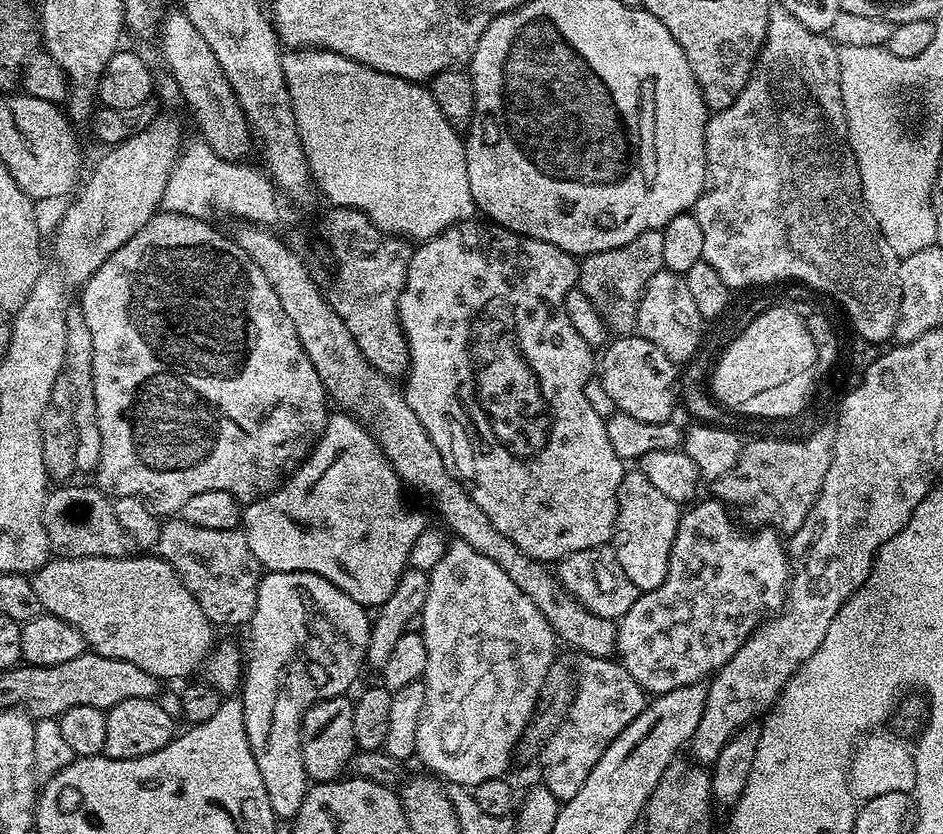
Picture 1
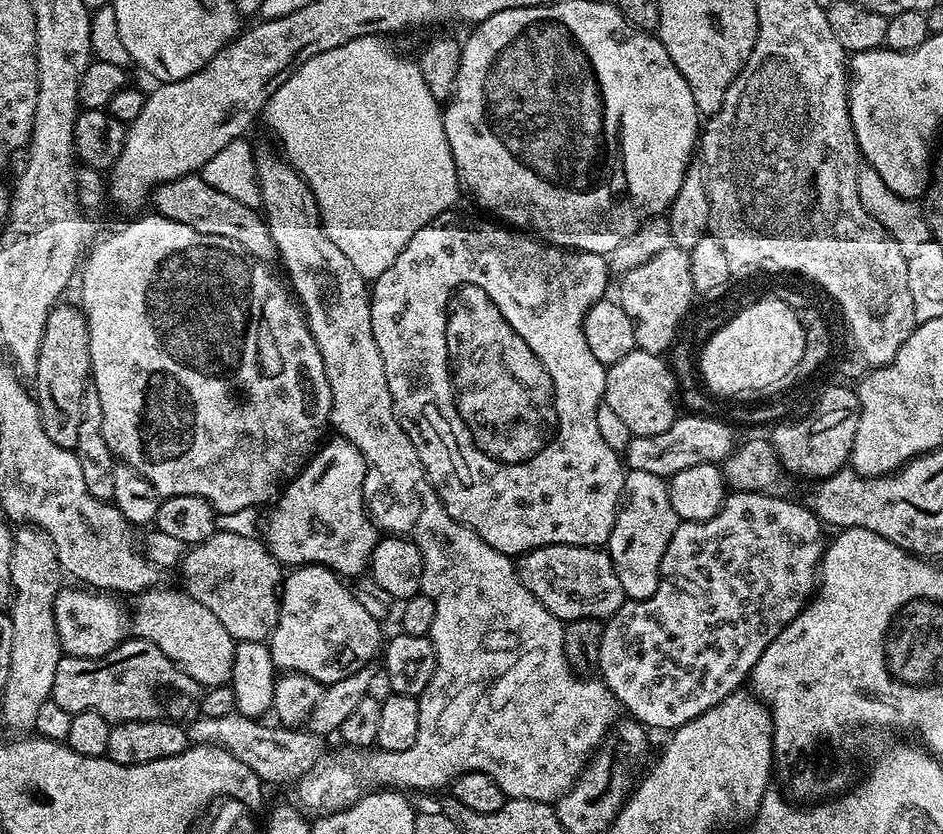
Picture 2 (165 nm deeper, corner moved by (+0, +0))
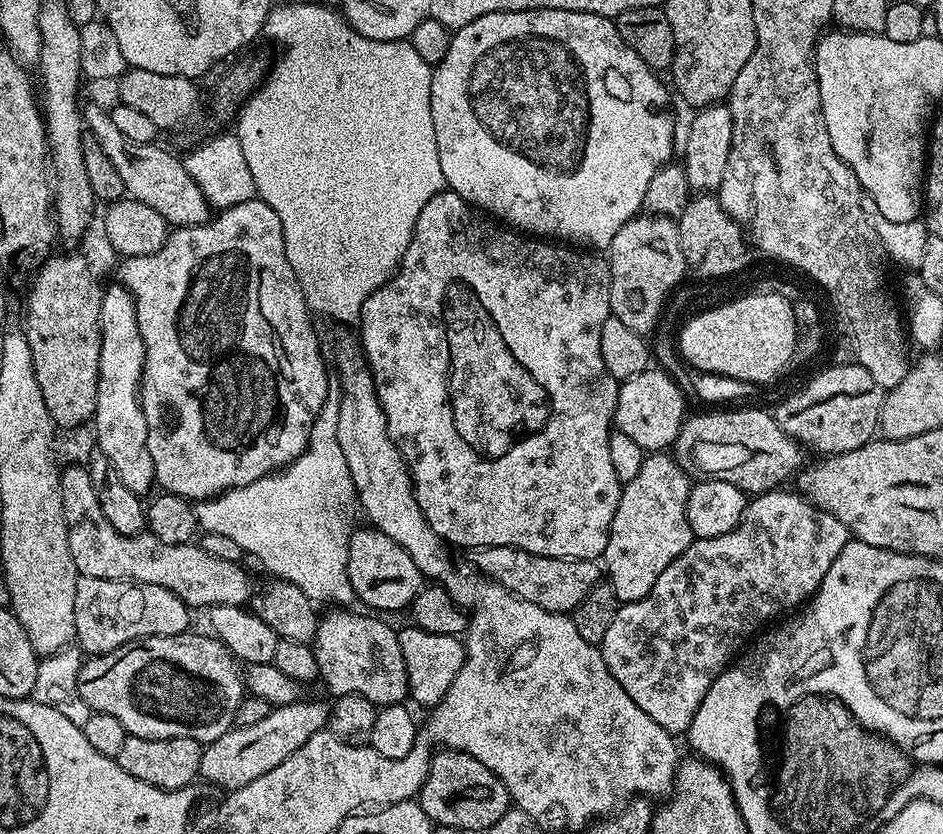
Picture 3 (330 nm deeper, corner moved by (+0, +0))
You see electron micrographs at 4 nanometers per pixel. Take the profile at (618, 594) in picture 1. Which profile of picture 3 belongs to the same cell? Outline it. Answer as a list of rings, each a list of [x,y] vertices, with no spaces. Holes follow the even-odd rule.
[[[510,546],[482,548],[475,556],[475,567],[488,579],[498,582],[515,596],[534,602],[534,606],[542,606],[542,610],[551,612],[571,614],[602,580],[602,568],[596,560],[550,558]]]

